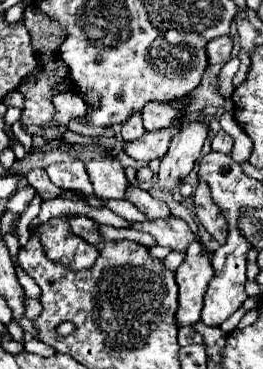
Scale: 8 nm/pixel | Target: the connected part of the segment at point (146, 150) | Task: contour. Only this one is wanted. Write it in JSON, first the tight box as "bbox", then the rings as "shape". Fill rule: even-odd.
{"bbox":[123,127,175,161],"shape":[[[165,127],[165,129],[157,129],[157,131],[145,131],[143,137],[135,139],[131,143],[125,143],[123,151],[135,161],[163,159],[167,149],[169,149],[171,135],[175,135],[175,127]]]}

